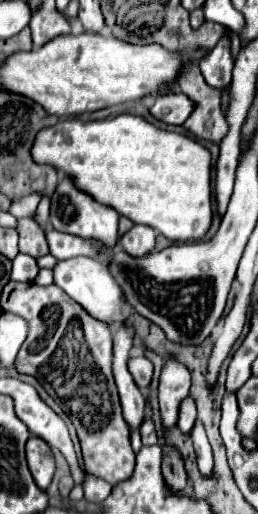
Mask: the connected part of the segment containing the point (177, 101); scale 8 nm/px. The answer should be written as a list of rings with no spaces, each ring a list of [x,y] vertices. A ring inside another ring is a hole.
[[[170,92],[166,96],[158,96],[150,112],[166,124],[184,124],[184,120],[194,112],[194,102],[182,92]]]

